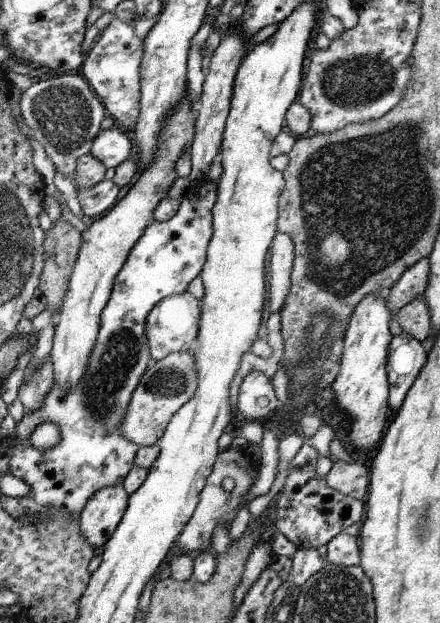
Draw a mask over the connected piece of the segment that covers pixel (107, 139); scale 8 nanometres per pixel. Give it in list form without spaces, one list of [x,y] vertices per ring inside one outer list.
[[[114,127],[106,131],[101,130],[93,141],[90,154],[98,158],[106,169],[116,169],[135,154],[131,134],[124,134]]]

